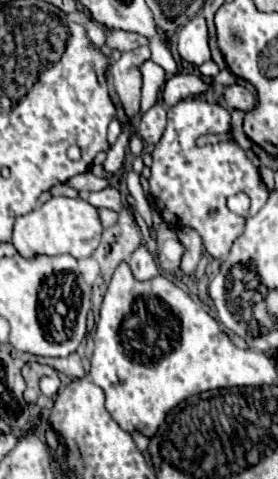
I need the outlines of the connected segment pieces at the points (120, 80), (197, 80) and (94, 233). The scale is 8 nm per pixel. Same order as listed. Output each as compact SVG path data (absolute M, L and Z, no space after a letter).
M138 46L136 50L124 52L118 62L110 66L114 88L120 96L122 108L130 120L134 120L140 114L140 62L150 58L148 46Z
M176 74L172 78L168 78L168 82L164 84L164 104L166 106L174 106L180 100L192 98L192 96L200 96L208 92L208 84L204 82L202 76L194 76L194 74Z
M56 196L48 200L46 204L38 206L30 214L24 214L16 218L14 222L14 248L24 258L34 256L58 256L58 254L70 254L76 260L88 258L100 244L102 224L98 220L98 212L94 206L90 206L82 198L64 198Z

